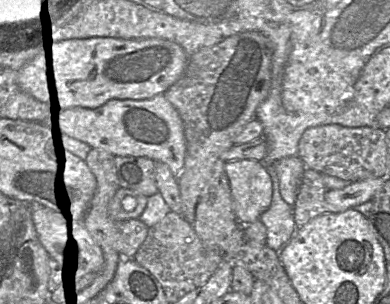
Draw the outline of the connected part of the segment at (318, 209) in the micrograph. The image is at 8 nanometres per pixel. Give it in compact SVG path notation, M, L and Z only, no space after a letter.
M306 168L302 177L302 180L300 182L297 196L295 200L295 204L293 205L293 213L294 213L294 221L296 224L296 227L301 227L304 224L306 224L308 221L310 221L312 218L323 214L323 213L338 213L338 212L328 212L328 204L325 201L325 193L327 192L327 189L322 183L322 173L317 172L313 169Z

